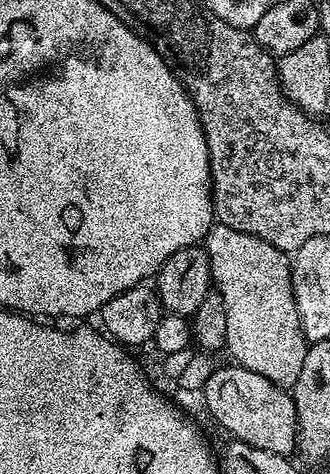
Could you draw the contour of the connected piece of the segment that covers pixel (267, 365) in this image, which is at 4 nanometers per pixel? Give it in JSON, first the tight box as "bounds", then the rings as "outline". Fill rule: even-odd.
{"bounds":[206,222,308,389],"outline":[[[219,222],[208,230],[206,250],[215,290],[220,292],[226,305],[226,351],[236,358],[233,360],[239,366],[254,373],[262,373],[262,377],[274,381],[278,386],[291,389],[294,381],[298,381],[298,372],[302,370],[308,343],[304,338],[304,330],[300,328],[300,318],[292,292],[289,256],[250,233],[238,233]]]}

